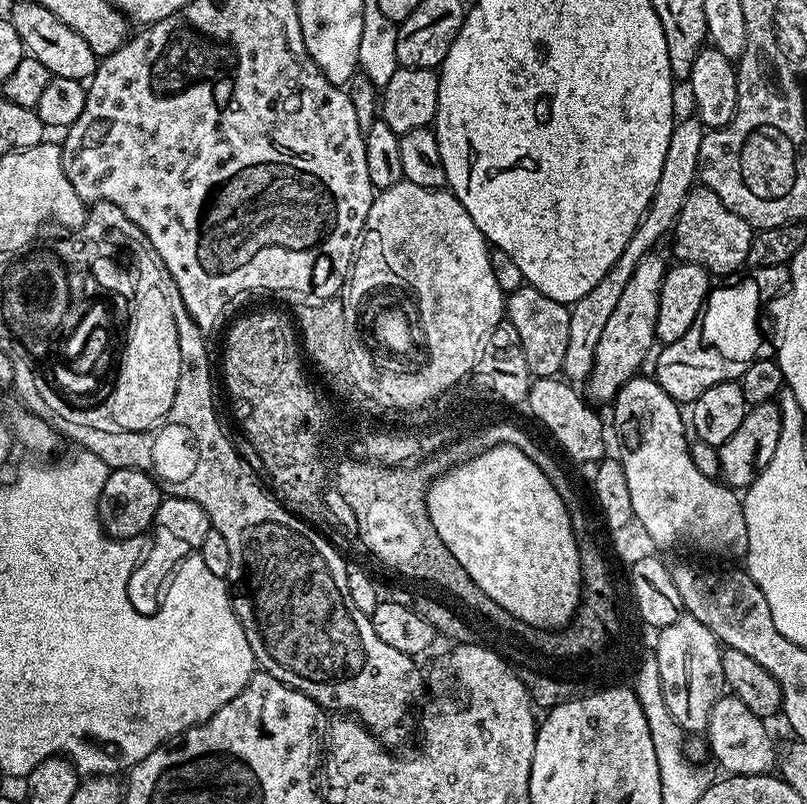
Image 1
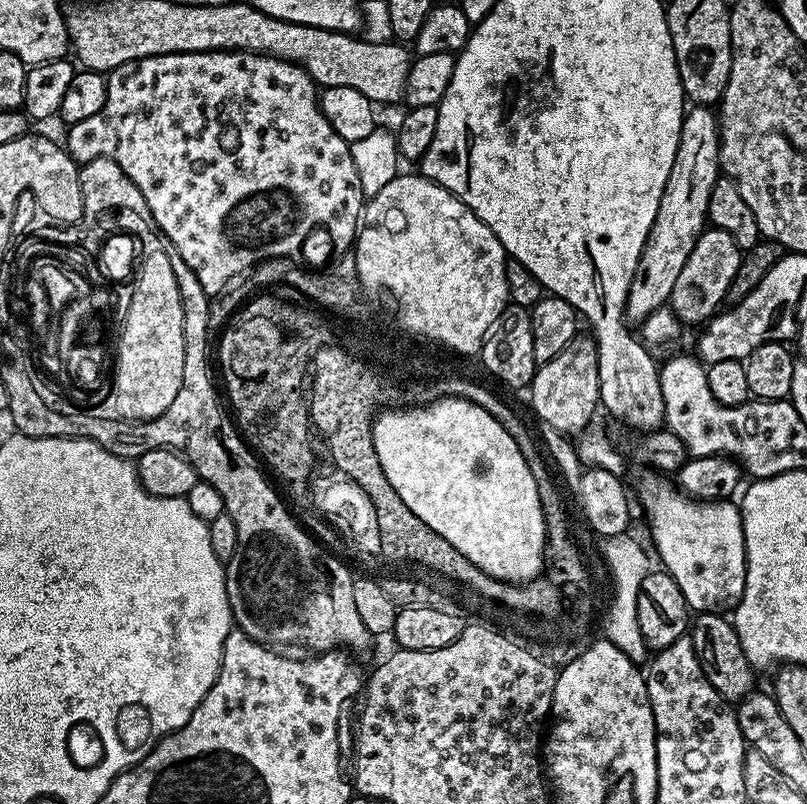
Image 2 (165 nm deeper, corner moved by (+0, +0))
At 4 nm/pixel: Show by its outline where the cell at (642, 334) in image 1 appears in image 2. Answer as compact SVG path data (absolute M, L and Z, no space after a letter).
M708 106L689 107L678 138L678 154L674 154L674 166L670 166L670 178L666 178L666 190L662 190L662 202L658 206L654 226L650 230L648 241L642 250L638 270L630 282L630 294L626 309L626 316L629 321L643 322L652 311L671 301L674 282L678 279L682 266L686 266L686 258L690 258L690 250L694 250L698 238L704 233L708 224L710 190L714 190L716 181L721 179L721 176L720 125L717 113Z

